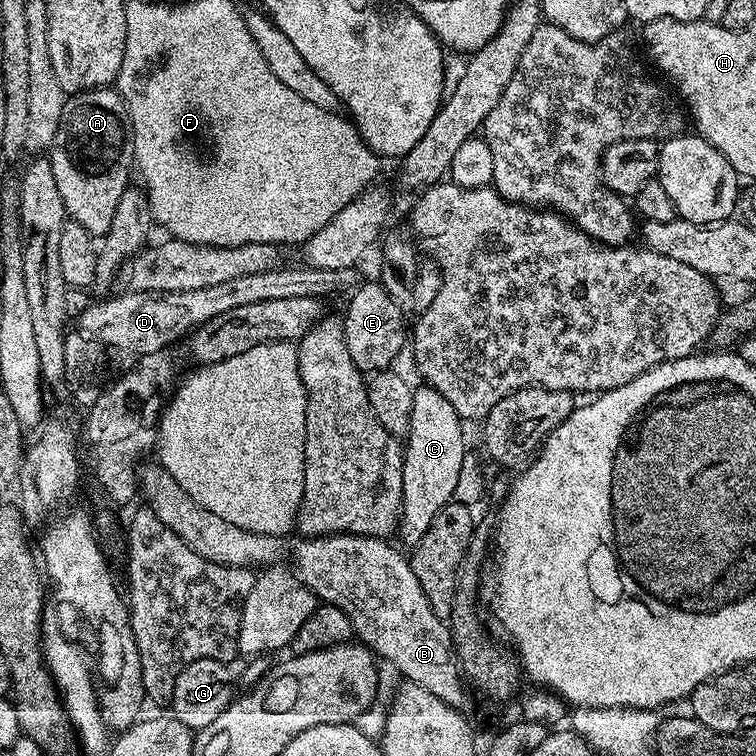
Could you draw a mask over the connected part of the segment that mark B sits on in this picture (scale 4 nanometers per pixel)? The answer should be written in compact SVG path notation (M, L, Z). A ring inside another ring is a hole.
M337 534L300 538L297 541L292 548L296 578L316 595L317 601L332 604L342 610L342 614L350 618L355 639L361 645L371 648L381 661L389 660L397 668L395 671L401 677L404 675L403 679L407 683L422 686L422 690L430 690L434 698L452 705L457 710L463 709L468 696L464 693L465 685L462 683L460 667L453 652L451 630L442 617L434 614L426 598L426 590L422 590L418 578L414 578L409 557L405 553L403 556L398 549L391 548L389 541L379 536Z

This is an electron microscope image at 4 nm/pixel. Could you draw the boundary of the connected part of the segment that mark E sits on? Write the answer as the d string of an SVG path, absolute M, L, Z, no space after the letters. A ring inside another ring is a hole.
M365 282L347 297L348 309L342 312L344 350L361 373L382 372L393 367L396 355L406 348L405 313L379 282Z

